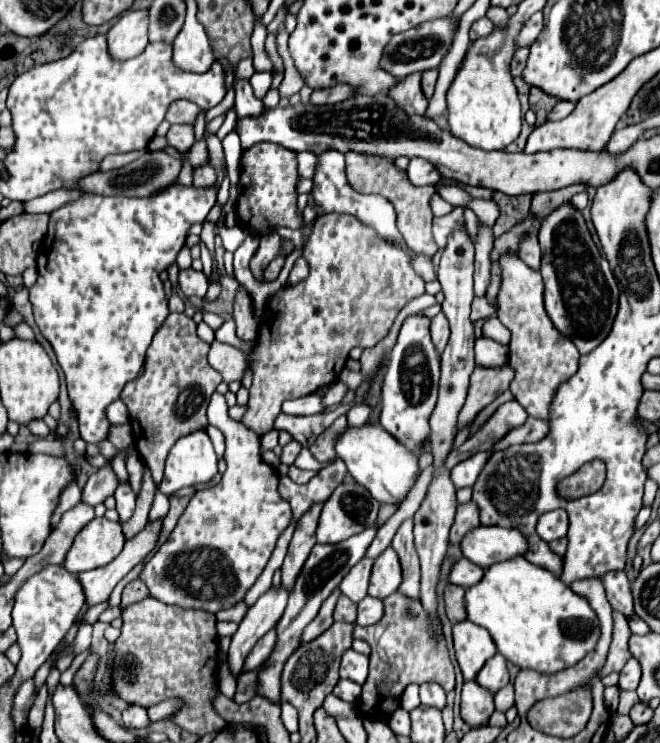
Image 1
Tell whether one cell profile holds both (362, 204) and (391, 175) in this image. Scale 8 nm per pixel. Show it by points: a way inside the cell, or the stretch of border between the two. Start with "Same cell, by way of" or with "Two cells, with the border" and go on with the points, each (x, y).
Two cells, with the border (344, 154), (346, 159), (346, 178), (349, 185), (357, 193), (379, 194), (388, 199), (397, 213), (398, 228), (404, 240)

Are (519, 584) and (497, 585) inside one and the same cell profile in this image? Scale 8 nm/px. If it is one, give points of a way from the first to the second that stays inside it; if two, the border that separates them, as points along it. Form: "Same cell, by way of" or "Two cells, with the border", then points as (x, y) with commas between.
Same cell, by way of (508, 587)

